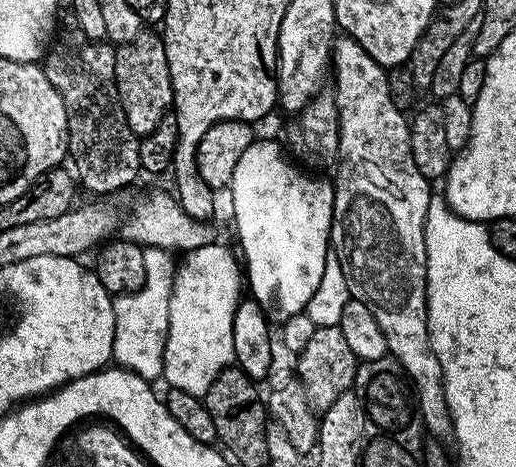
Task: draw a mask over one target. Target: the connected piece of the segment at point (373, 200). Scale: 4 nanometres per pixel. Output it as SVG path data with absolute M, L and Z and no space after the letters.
M354 36L336 37L333 47L333 74L334 70L335 87L333 87L333 93L335 95L335 103L337 104L337 112L339 113L339 161L337 163L339 175L333 178L335 203L333 204L333 220L331 221L331 240L329 246L343 269L343 275L347 281L348 295L351 298L361 300L361 304L365 304L365 308L369 308L369 312L373 312L373 317L376 318L381 332L385 332L385 344L387 345L388 355L395 358L401 364L401 368L405 368L407 378L415 390L415 400L419 404L419 417L423 419L426 433L435 440L451 440L455 437L455 429L453 428L451 413L449 412L447 393L443 387L443 369L441 368L441 360L437 360L437 356L431 347L429 328L427 327L425 216L429 212L429 204L433 197L433 191L431 191L432 183L425 176L421 176L421 172L417 172L417 164L413 164L409 118L404 111L397 108L397 104L393 104L393 96L389 96L388 71L384 67L379 66L377 60L373 60L373 56L369 56L369 52L365 52L365 48L361 48L361 44Z

